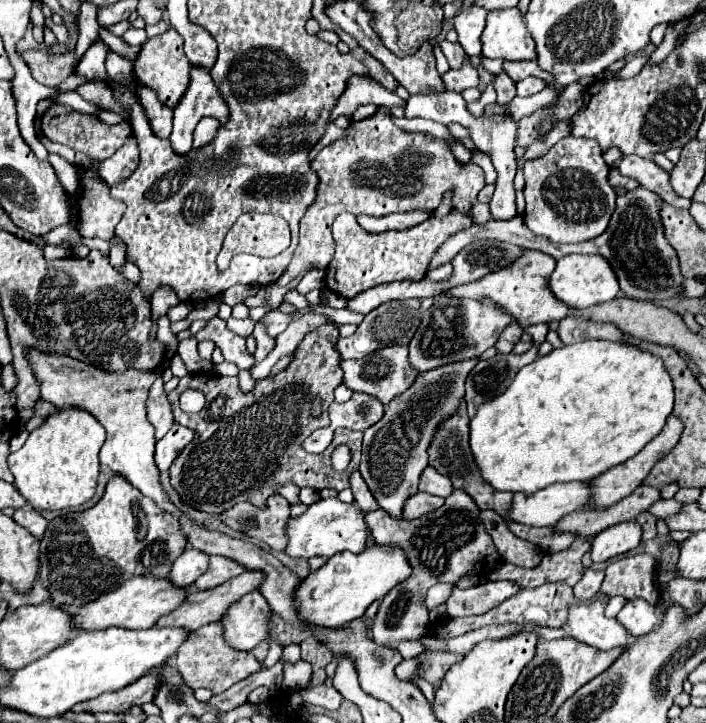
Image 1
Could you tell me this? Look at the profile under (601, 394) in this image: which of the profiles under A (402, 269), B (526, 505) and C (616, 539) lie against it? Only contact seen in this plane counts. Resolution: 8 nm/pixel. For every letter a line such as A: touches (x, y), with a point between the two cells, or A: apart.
A: apart
B: touches (548, 486)
C: apart

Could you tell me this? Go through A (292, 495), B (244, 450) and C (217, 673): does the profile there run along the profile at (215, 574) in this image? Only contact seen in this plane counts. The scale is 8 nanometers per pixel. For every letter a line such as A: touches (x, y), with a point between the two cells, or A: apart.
A: apart
B: apart
C: apart

